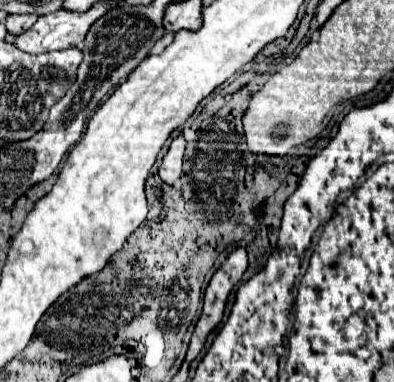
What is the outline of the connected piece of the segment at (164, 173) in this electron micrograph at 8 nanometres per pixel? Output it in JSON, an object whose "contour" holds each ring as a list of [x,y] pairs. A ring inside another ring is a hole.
{"contour":[[[177,136],[167,154],[163,156],[163,162],[159,166],[159,178],[165,182],[165,184],[173,184],[179,176],[181,176],[181,164],[183,164],[183,154],[185,154],[185,138],[183,136]]]}

